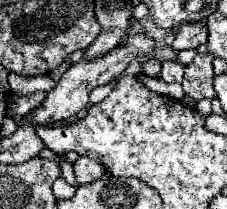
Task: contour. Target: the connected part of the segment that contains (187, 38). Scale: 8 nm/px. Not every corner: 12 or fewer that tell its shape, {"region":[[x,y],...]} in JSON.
{"region":[[206,23],[180,25],[172,49],[196,49],[208,41]]}

